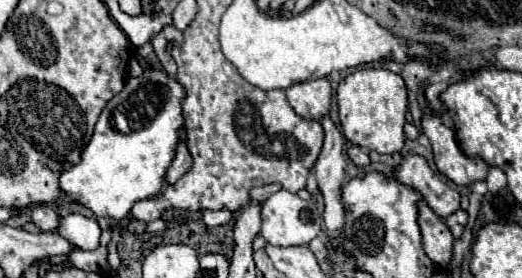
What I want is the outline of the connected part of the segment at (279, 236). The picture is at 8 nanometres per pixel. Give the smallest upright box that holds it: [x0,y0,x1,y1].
[261,190,321,248]

